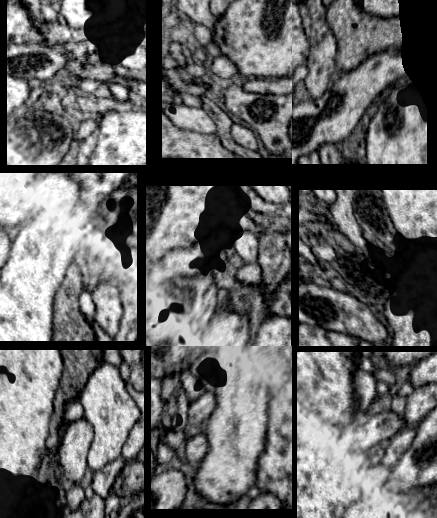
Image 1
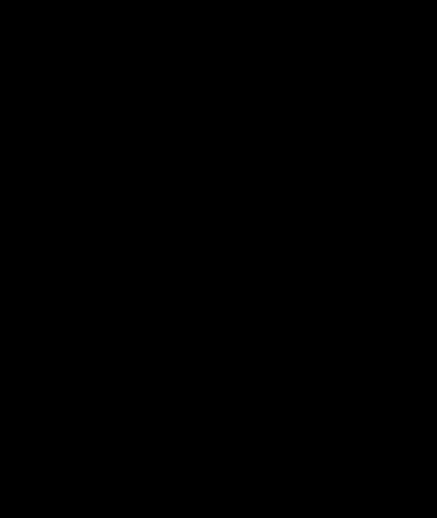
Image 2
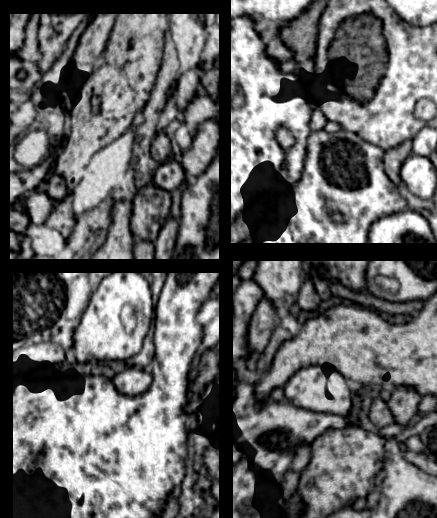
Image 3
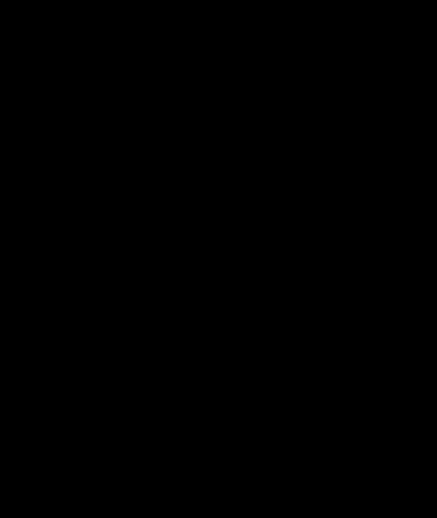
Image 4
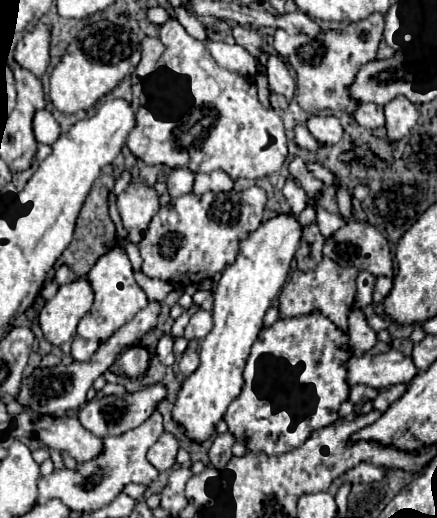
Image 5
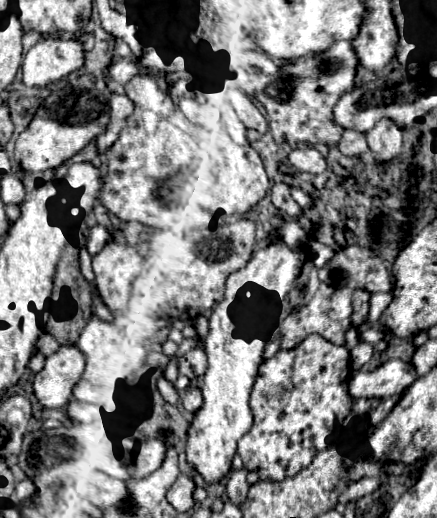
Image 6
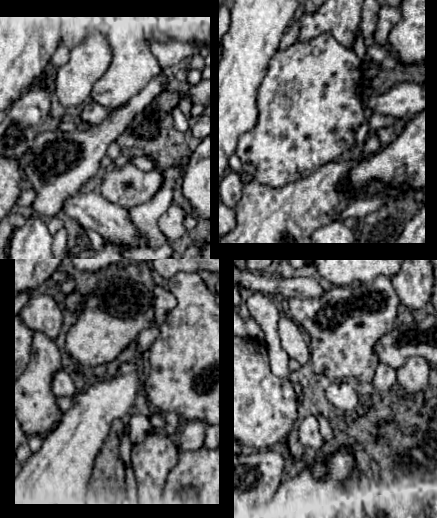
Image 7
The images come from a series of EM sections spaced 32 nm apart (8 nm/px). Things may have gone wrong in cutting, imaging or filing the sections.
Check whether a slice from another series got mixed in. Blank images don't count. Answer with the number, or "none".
3

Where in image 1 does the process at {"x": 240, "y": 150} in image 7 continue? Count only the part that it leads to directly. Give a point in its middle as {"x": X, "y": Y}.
{"x": 318, "y": 470}

